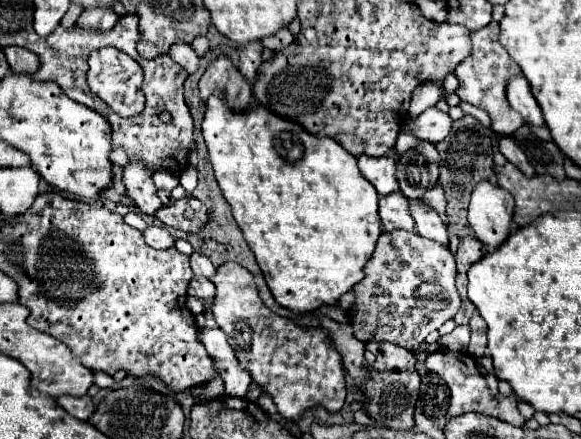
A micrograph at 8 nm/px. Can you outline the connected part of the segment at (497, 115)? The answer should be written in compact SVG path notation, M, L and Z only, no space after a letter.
M492 21L488 27L472 31L470 37L472 37L472 55L468 59L464 59L458 65L458 69L454 71L454 75L458 79L456 95L462 101L488 111L488 115L492 119L492 129L496 133L500 133L500 135L512 135L524 121L510 107L510 103L506 99L506 79L510 75L520 73L520 67L510 59L510 55L506 53L506 49L500 45L500 41L498 41L498 23L496 21Z

